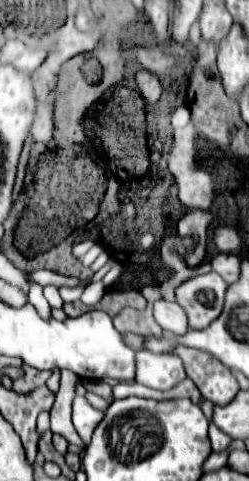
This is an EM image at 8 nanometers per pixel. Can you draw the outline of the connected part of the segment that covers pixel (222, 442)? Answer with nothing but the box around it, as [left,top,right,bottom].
[209,425,233,453]

